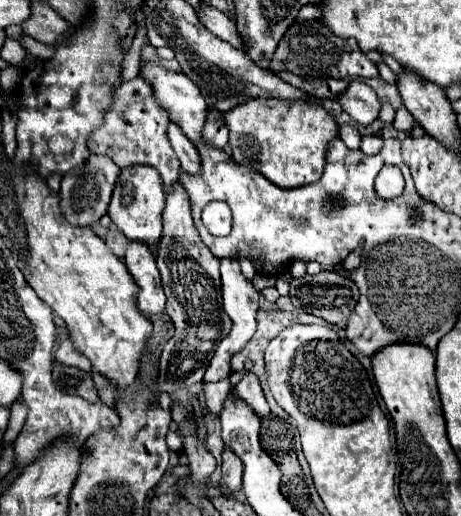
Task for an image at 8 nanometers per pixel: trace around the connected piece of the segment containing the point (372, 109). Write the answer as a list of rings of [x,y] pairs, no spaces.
[[[353,80],[349,84],[349,88],[337,96],[337,102],[343,106],[343,110],[347,110],[347,114],[353,120],[357,120],[365,126],[371,124],[373,120],[377,120],[379,108],[381,108],[377,94],[361,80]]]

